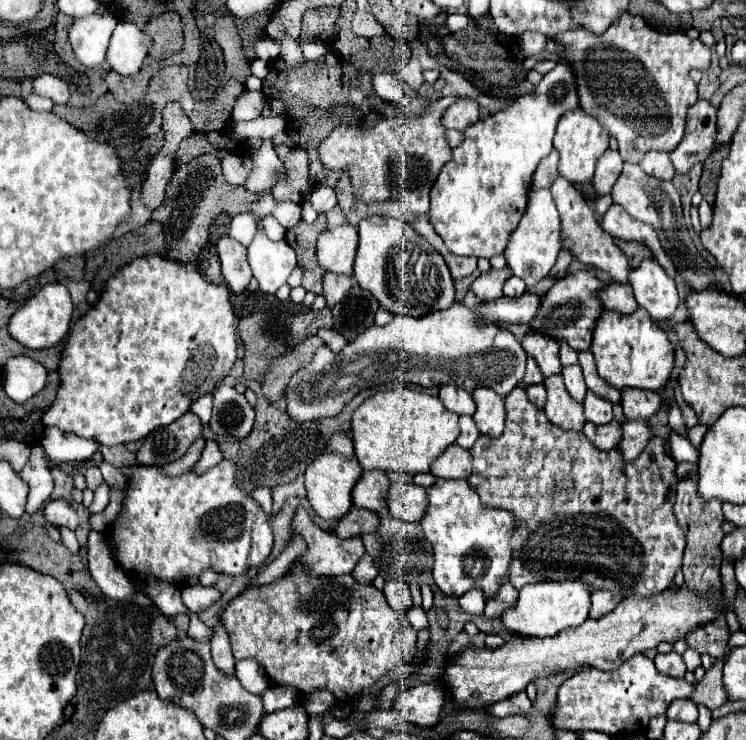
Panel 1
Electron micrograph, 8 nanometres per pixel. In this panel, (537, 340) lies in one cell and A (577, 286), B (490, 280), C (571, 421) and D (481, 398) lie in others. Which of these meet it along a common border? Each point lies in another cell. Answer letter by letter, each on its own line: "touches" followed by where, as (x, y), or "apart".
A: touches (545, 333)
B: apart
C: touches (552, 375)
D: apart

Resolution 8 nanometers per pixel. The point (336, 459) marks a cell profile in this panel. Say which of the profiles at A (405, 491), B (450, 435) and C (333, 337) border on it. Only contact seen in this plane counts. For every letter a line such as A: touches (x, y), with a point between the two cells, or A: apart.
A: apart
B: touches (355, 452)
C: apart

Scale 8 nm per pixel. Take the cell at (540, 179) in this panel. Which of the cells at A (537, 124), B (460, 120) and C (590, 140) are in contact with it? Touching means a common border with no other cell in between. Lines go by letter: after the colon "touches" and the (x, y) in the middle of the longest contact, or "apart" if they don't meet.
A: touches (536, 168)
B: apart
C: touches (558, 160)

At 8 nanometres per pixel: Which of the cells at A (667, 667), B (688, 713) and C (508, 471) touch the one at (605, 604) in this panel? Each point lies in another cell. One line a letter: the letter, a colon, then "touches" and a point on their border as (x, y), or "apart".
A: apart
B: apart
C: touches (609, 589)

